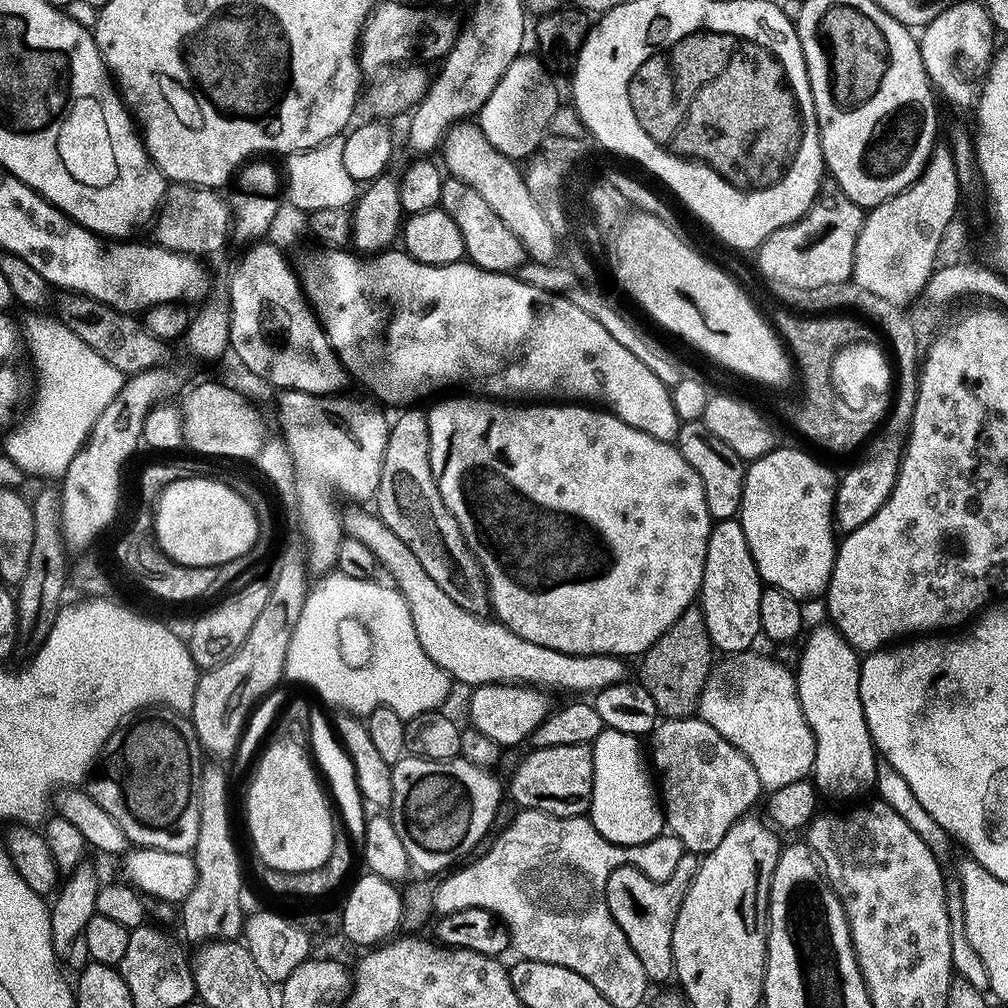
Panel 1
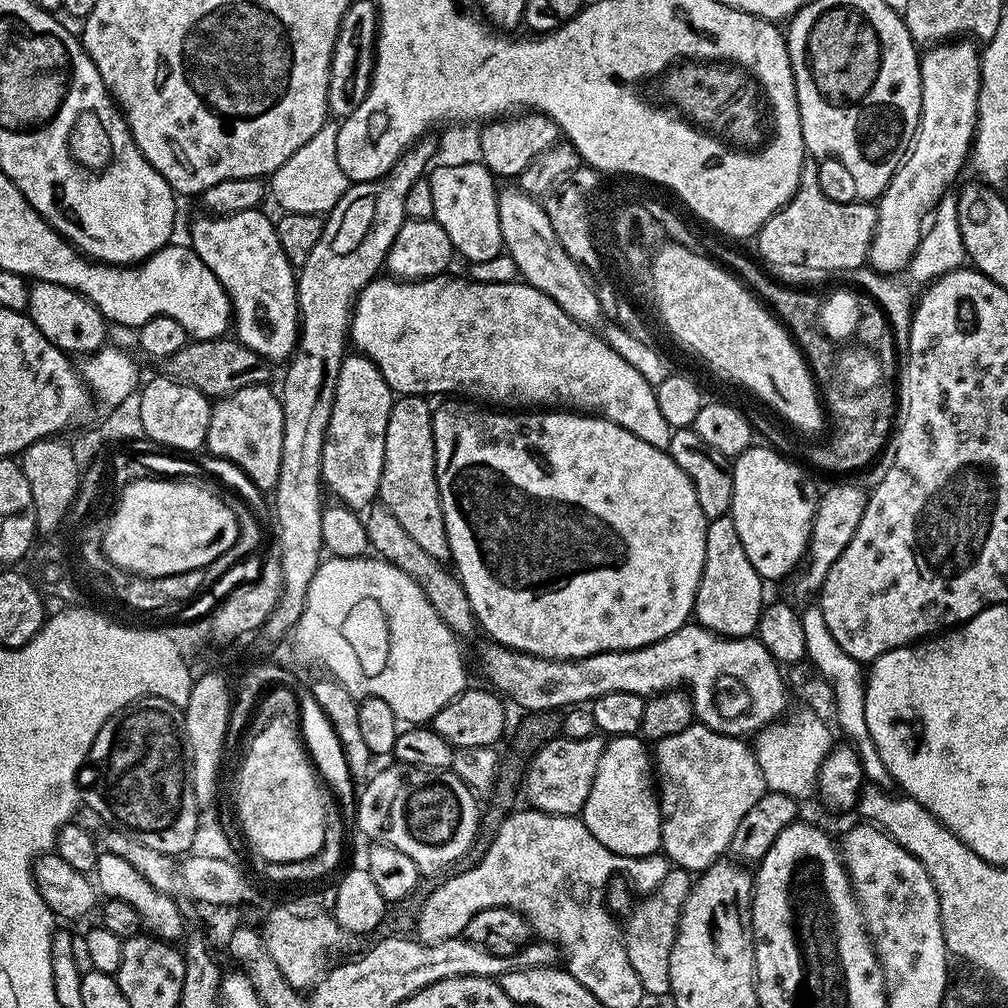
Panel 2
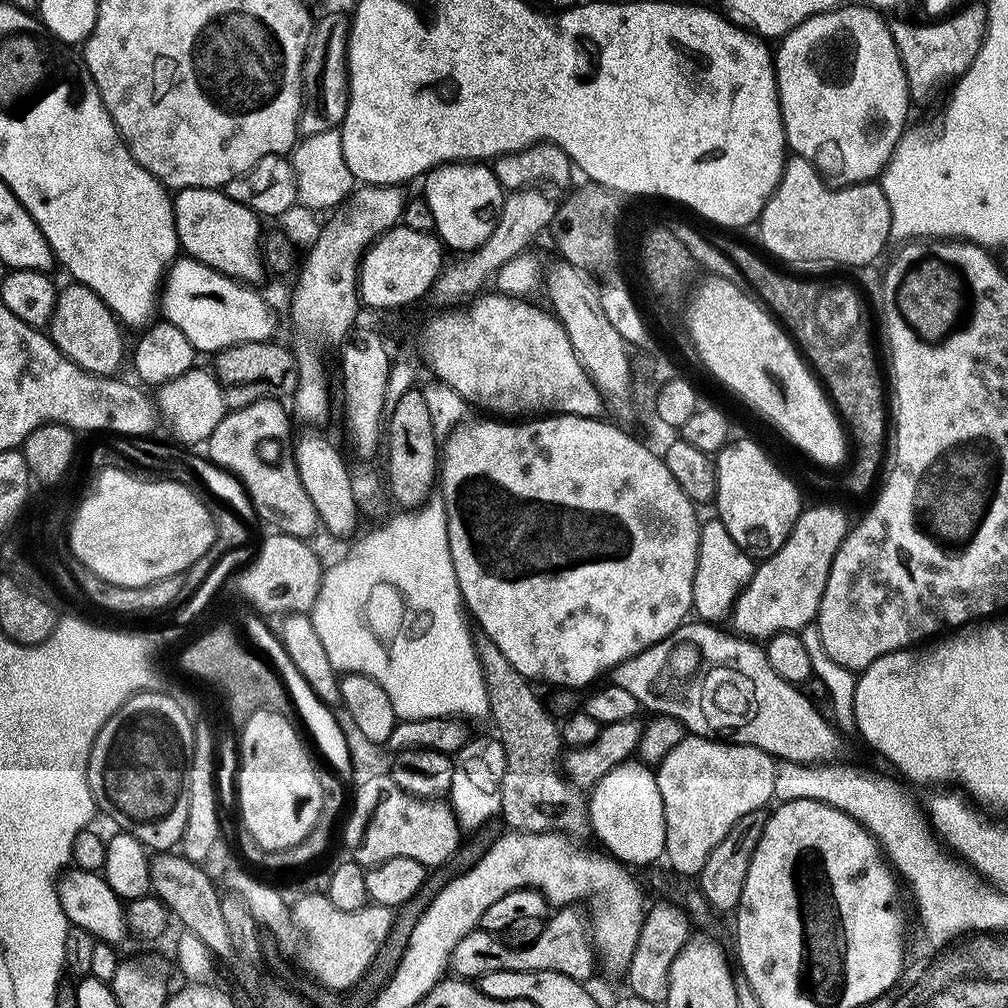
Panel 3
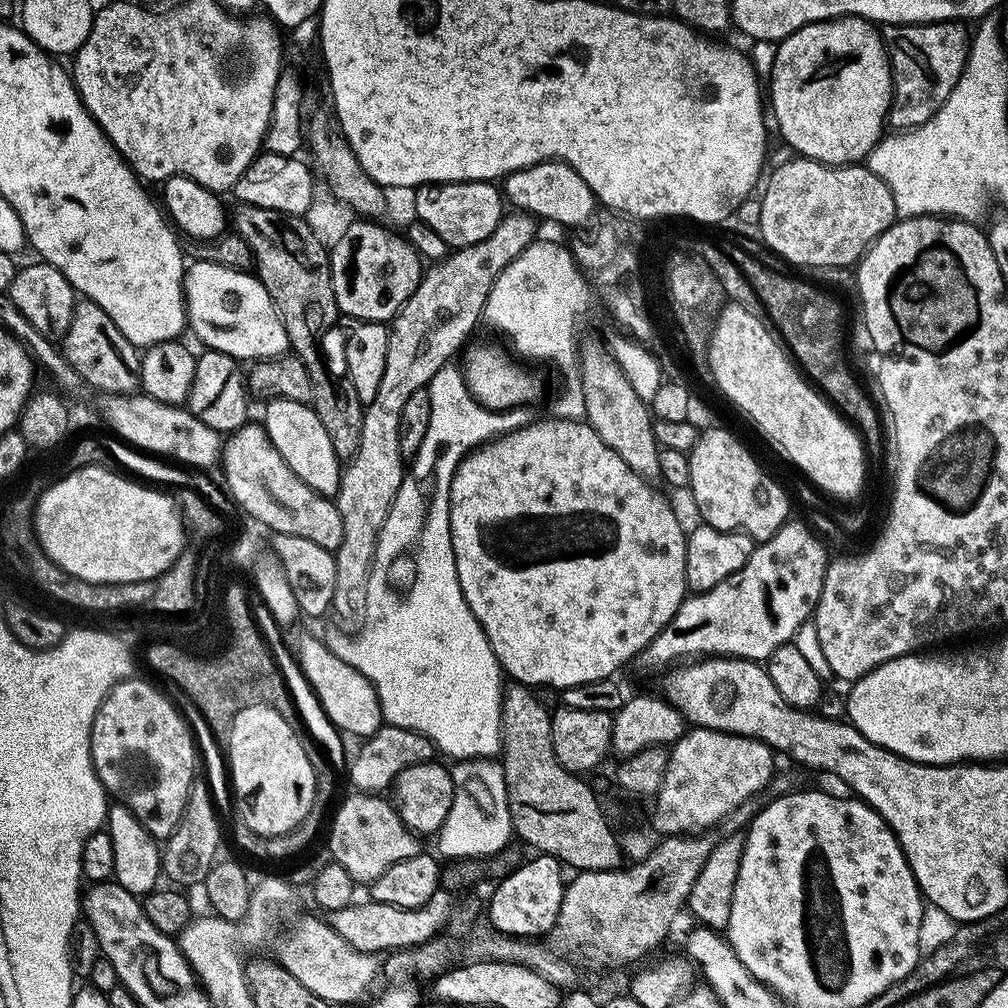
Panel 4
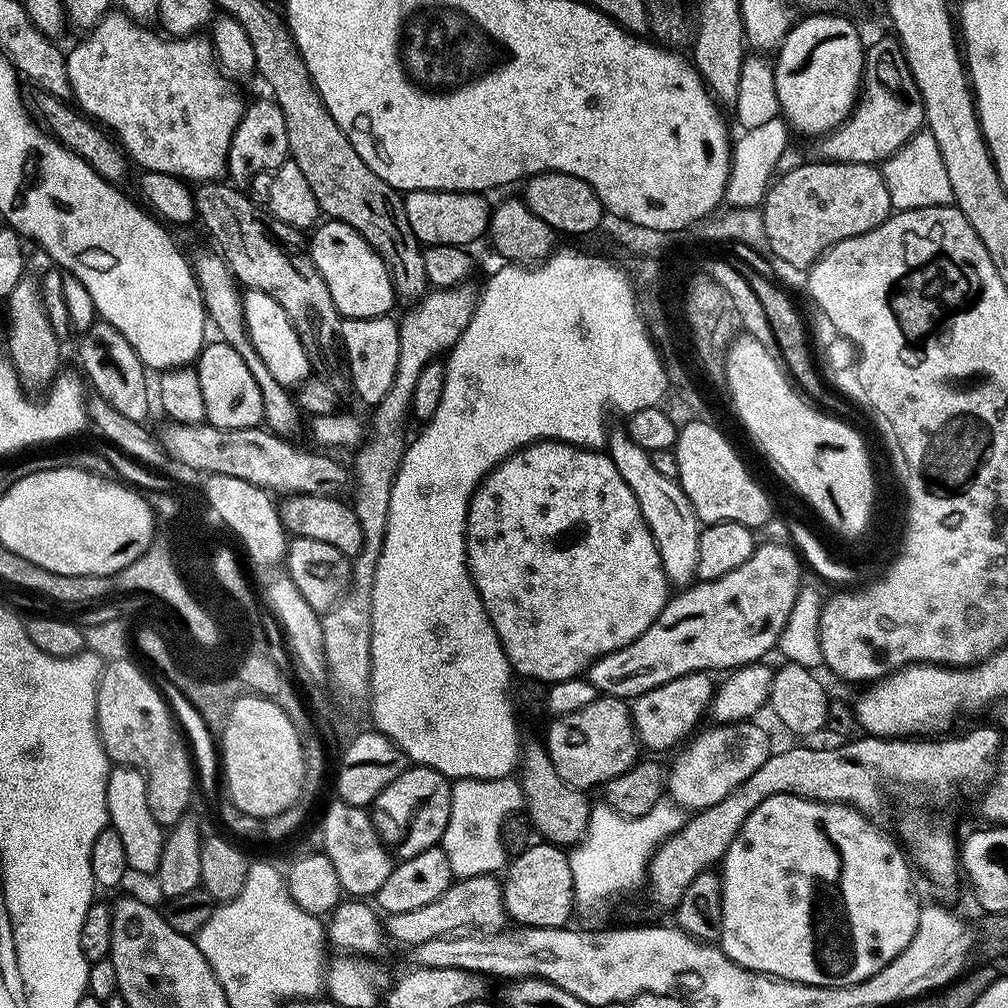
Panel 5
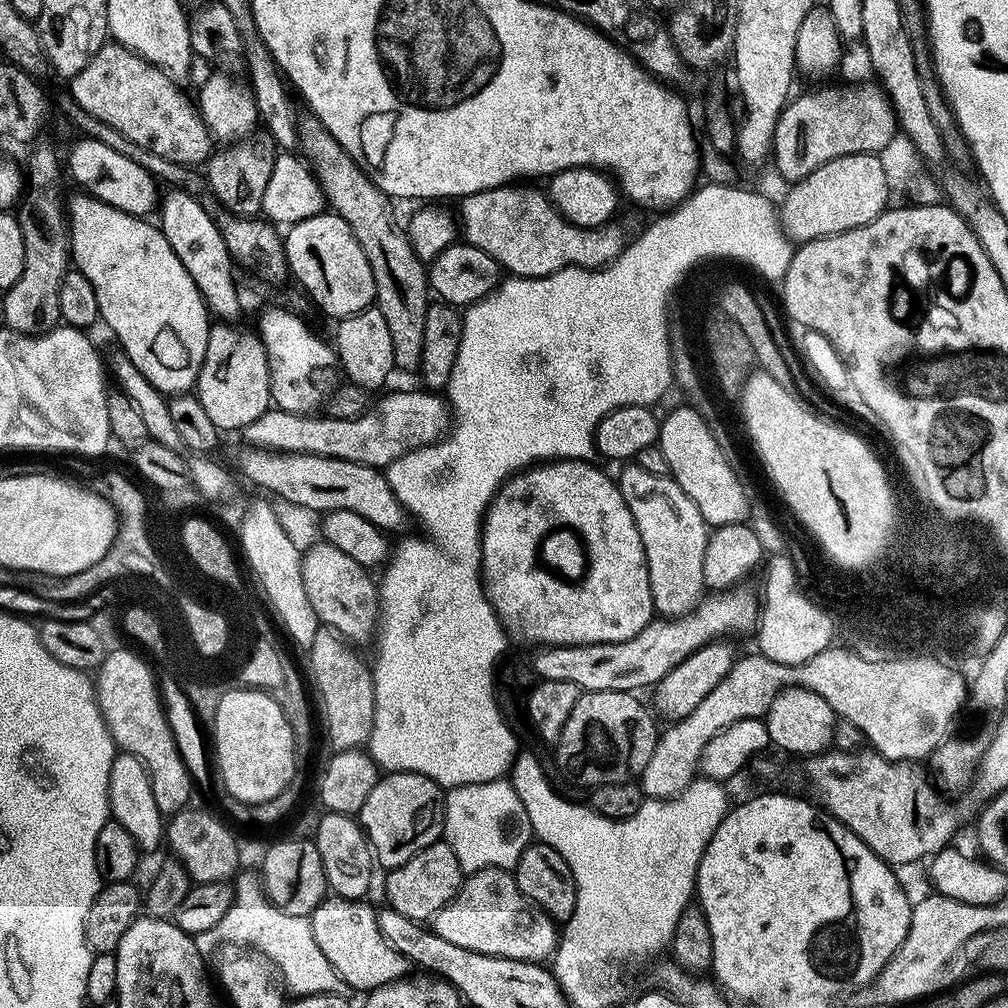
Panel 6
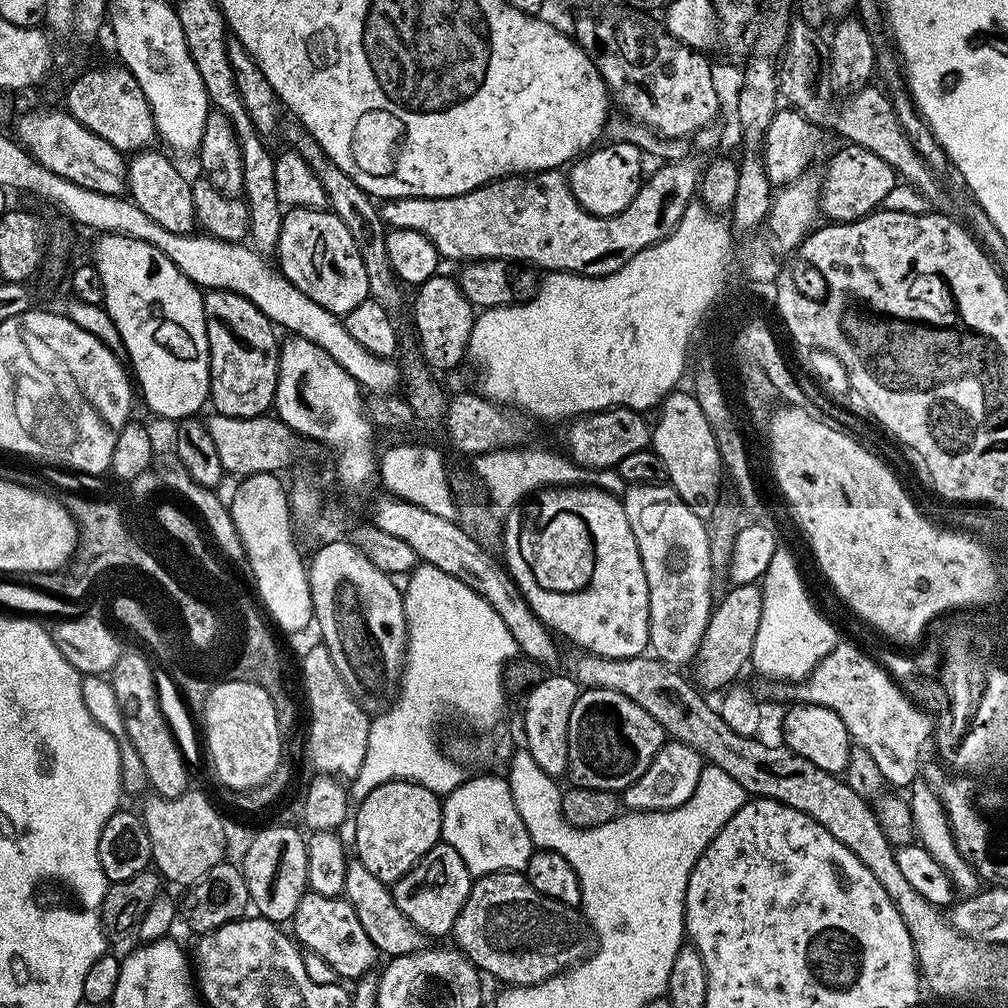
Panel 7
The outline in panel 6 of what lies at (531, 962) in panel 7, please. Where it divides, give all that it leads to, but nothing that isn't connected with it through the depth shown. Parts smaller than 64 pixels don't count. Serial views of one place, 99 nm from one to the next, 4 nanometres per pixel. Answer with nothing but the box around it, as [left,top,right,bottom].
[430,868,558,962]

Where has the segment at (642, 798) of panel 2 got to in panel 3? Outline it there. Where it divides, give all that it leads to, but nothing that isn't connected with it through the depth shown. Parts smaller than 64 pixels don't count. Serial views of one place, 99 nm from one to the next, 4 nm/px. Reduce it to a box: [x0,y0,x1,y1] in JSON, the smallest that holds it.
[588,758,666,865]

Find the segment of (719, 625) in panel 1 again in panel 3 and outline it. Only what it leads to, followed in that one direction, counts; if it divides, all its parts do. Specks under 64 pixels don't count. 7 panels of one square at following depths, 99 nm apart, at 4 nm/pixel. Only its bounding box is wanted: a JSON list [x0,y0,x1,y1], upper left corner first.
[692,518,754,622]

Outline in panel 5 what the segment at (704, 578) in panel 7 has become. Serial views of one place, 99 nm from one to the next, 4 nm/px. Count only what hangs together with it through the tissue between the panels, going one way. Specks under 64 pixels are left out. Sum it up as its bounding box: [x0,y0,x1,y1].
[606,430,702,585]

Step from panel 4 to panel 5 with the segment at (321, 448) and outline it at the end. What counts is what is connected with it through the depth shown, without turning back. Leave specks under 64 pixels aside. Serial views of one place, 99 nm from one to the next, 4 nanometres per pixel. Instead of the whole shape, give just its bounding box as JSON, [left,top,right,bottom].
[194,251,302,434]

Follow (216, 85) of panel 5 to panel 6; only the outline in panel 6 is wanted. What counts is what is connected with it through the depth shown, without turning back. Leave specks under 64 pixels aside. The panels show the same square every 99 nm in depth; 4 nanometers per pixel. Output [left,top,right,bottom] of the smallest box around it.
[70,42,214,166]

